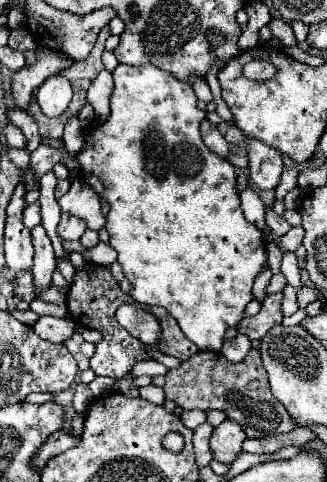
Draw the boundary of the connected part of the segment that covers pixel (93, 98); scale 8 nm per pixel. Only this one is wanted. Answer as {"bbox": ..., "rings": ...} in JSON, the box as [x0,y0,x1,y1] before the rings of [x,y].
{"bbox":[88,69,114,123],"rings":[[[102,69],[100,75],[92,81],[90,89],[88,89],[88,103],[94,107],[96,111],[96,121],[102,123],[106,117],[108,117],[108,99],[112,95],[112,89],[114,89],[114,81],[112,81],[112,73]]]}

